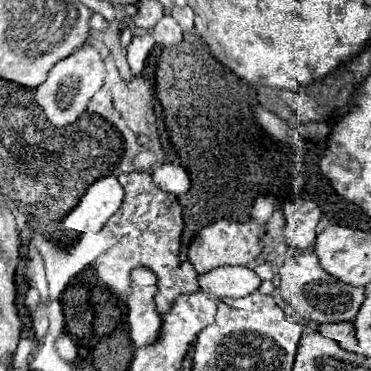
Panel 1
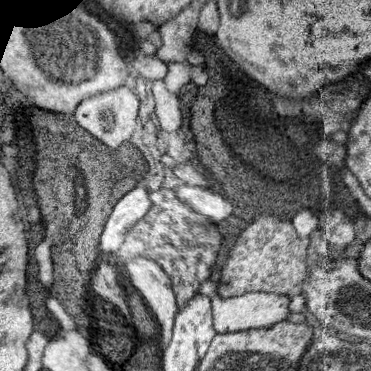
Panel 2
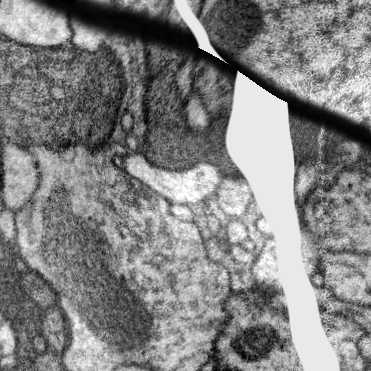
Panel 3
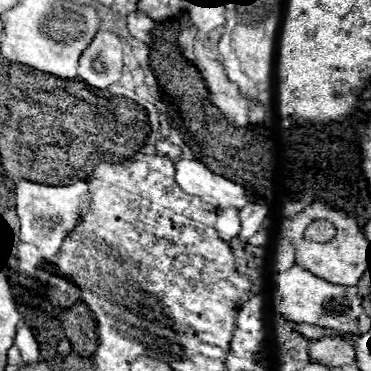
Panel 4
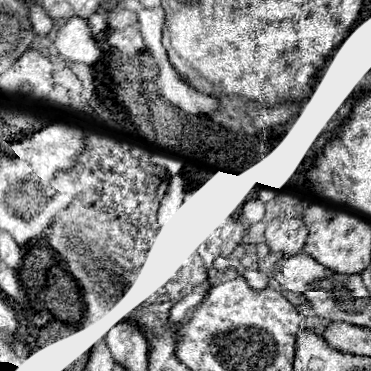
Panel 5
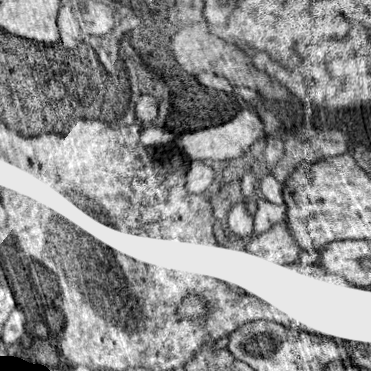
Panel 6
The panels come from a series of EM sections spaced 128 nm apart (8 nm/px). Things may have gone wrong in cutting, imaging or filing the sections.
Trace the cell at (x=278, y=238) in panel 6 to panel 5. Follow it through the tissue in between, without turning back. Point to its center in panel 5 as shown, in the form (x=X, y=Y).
(x=284, y=235)

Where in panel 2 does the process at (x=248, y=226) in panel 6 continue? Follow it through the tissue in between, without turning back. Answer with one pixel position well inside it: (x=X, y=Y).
(x=305, y=223)

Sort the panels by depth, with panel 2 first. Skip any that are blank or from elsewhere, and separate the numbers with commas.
2, 1, 5, 4, 3, 6

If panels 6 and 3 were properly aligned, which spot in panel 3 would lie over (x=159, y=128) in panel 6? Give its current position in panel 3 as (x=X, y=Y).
(x=131, y=159)

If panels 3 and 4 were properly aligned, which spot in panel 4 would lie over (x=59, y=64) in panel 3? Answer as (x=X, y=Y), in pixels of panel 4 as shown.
(x=71, y=88)

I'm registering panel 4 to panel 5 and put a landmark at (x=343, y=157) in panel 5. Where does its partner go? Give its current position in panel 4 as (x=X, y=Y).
(x=365, y=131)

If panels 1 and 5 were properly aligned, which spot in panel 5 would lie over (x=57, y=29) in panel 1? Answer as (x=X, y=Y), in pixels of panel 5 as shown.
(x=9, y=47)

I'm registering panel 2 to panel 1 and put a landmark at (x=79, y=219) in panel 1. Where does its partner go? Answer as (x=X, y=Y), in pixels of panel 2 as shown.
(x=101, y=228)

